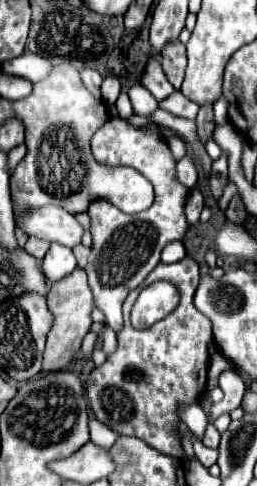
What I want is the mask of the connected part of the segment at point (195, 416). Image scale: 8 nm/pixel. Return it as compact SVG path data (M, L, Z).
M189 404L183 408L183 414L181 414L183 422L187 424L187 428L197 436L197 440L203 438L205 434L205 428L207 428L207 416L203 412L203 408L199 404Z

